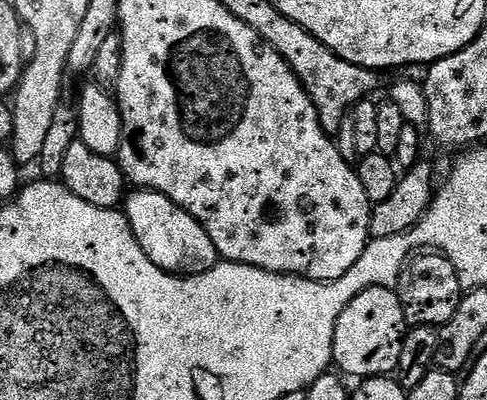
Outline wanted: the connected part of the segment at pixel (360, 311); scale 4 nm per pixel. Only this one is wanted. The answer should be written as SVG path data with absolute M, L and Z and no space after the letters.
M369 288L352 302L340 314L334 331L333 367L343 377L358 376L390 376L397 373L400 362L400 346L404 342L408 325L404 318L404 310L400 306L400 298L393 288Z

